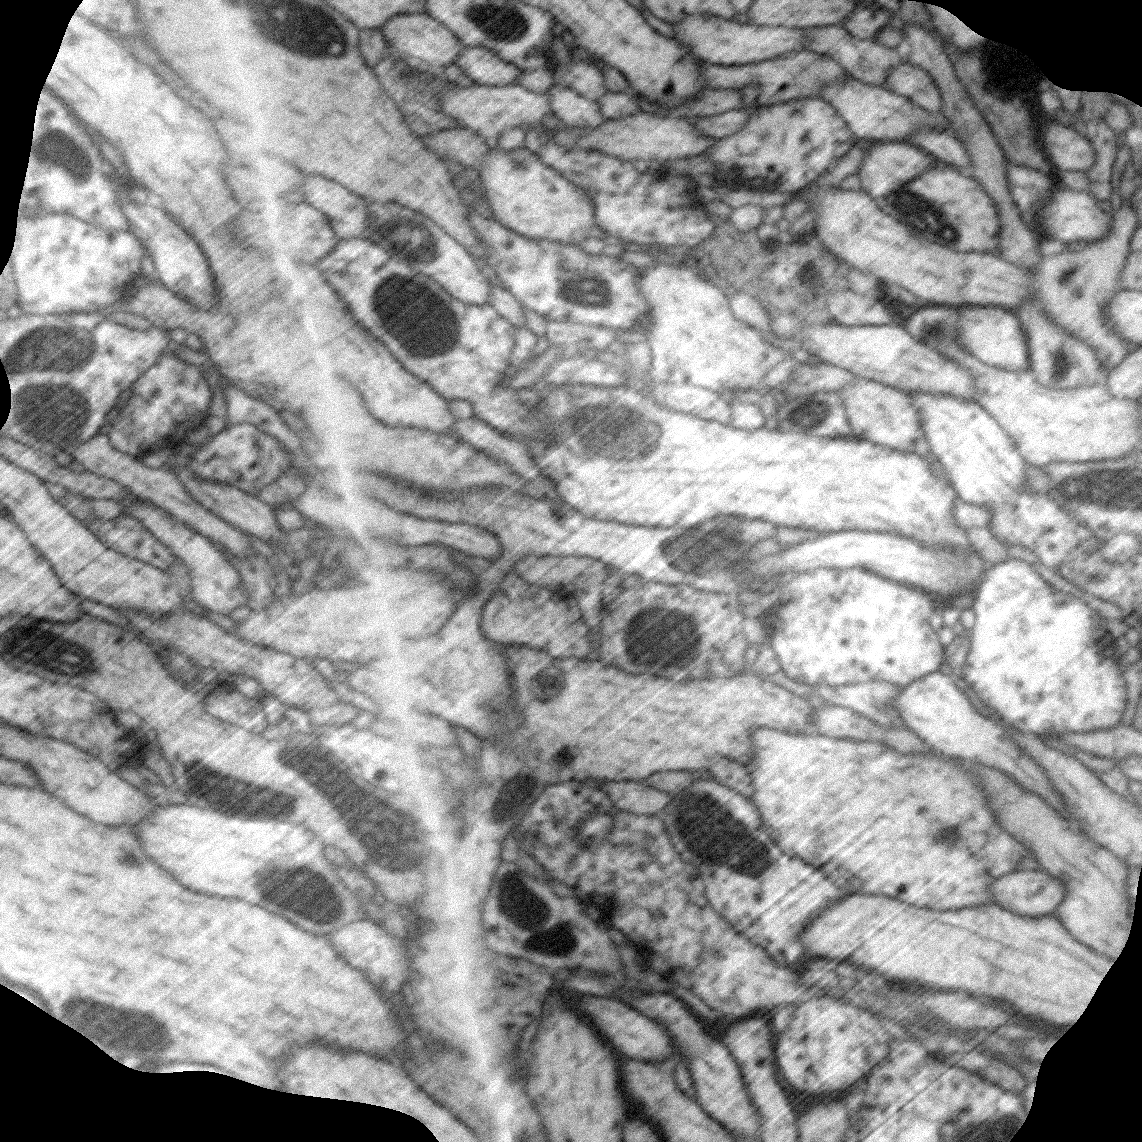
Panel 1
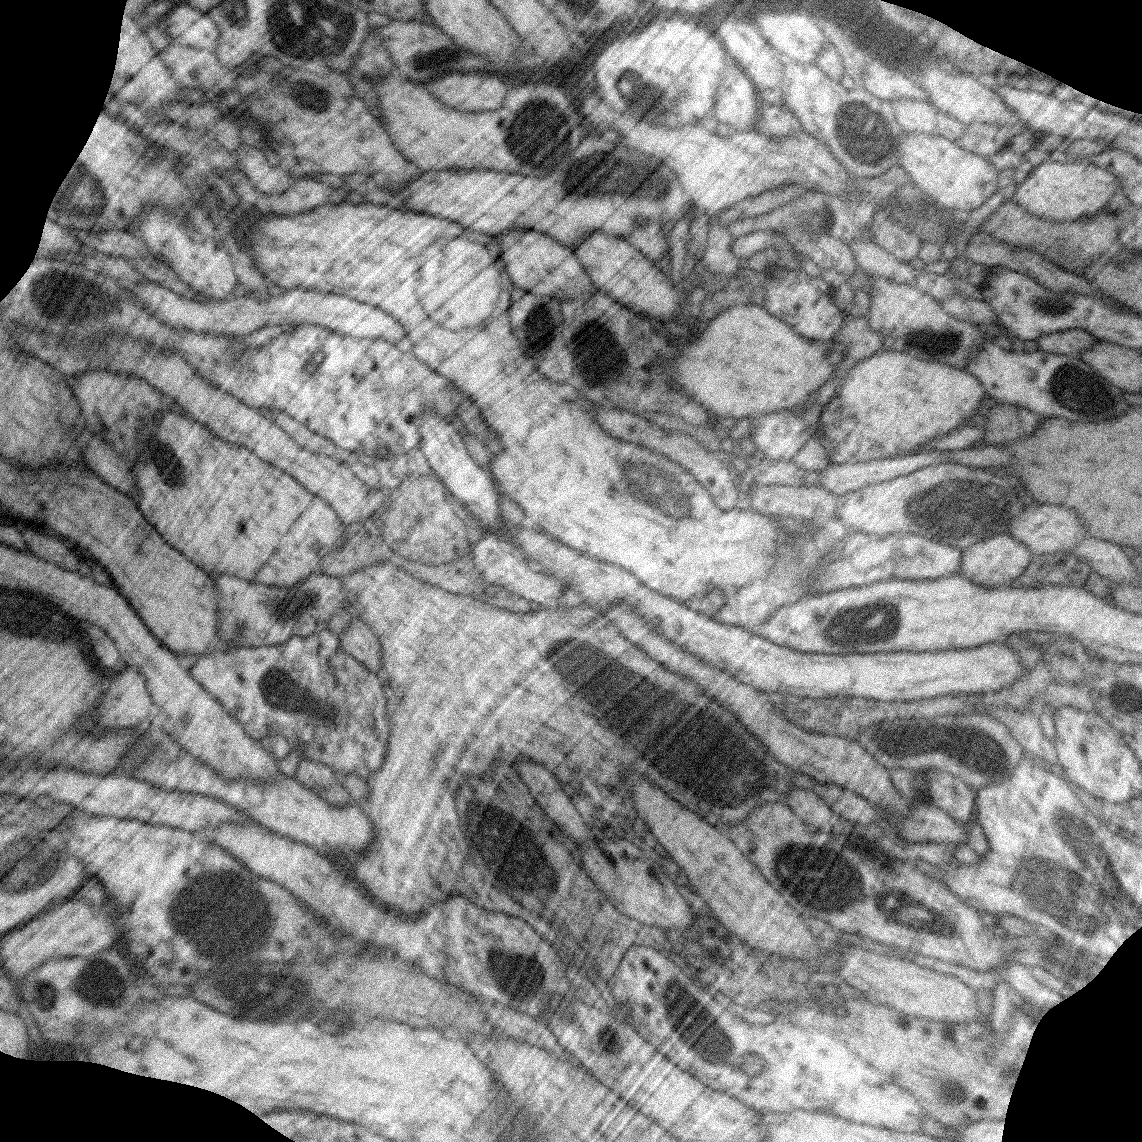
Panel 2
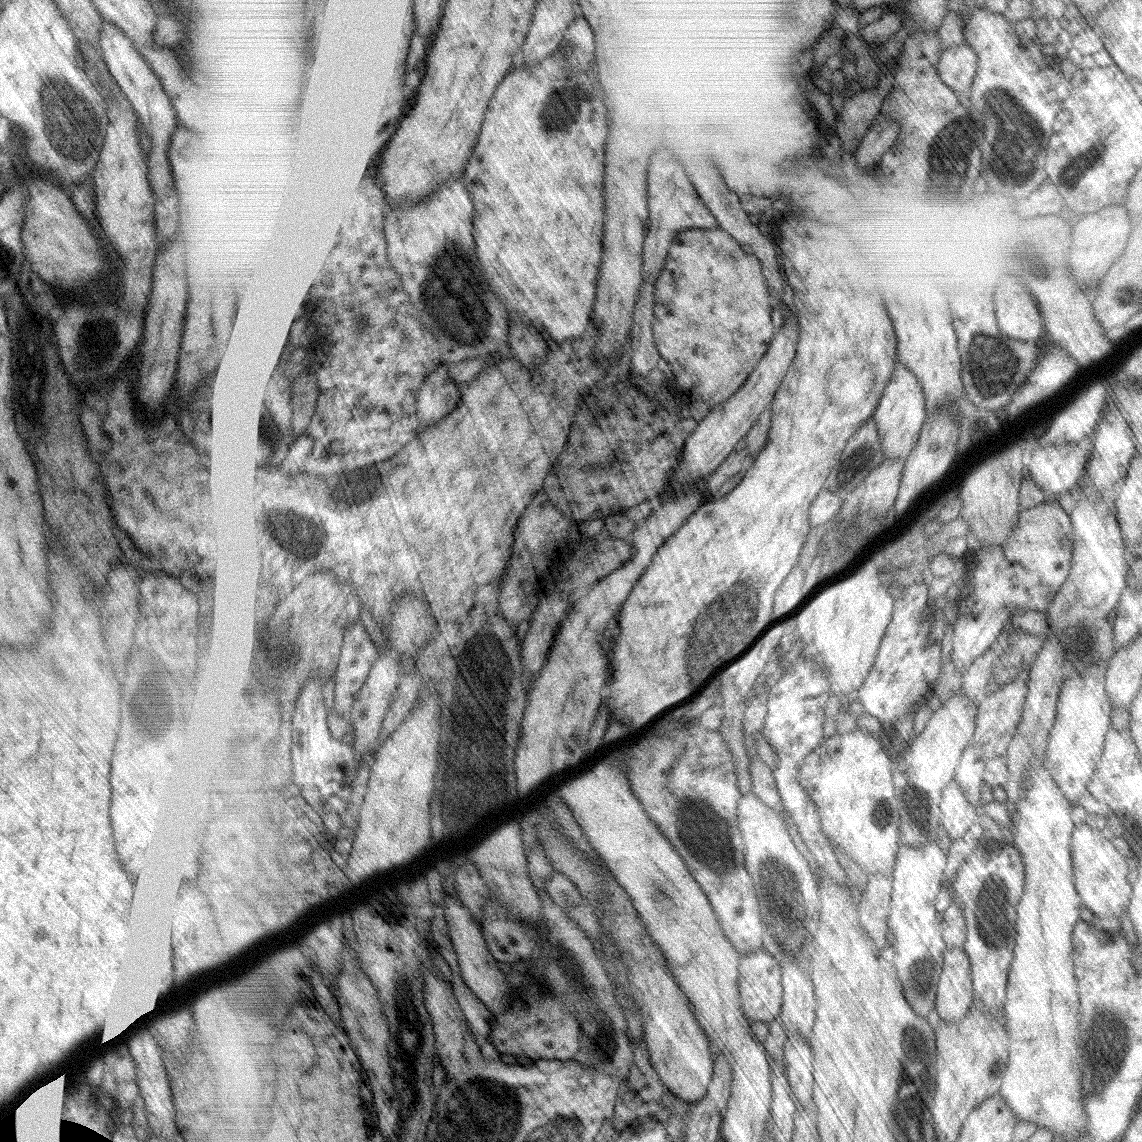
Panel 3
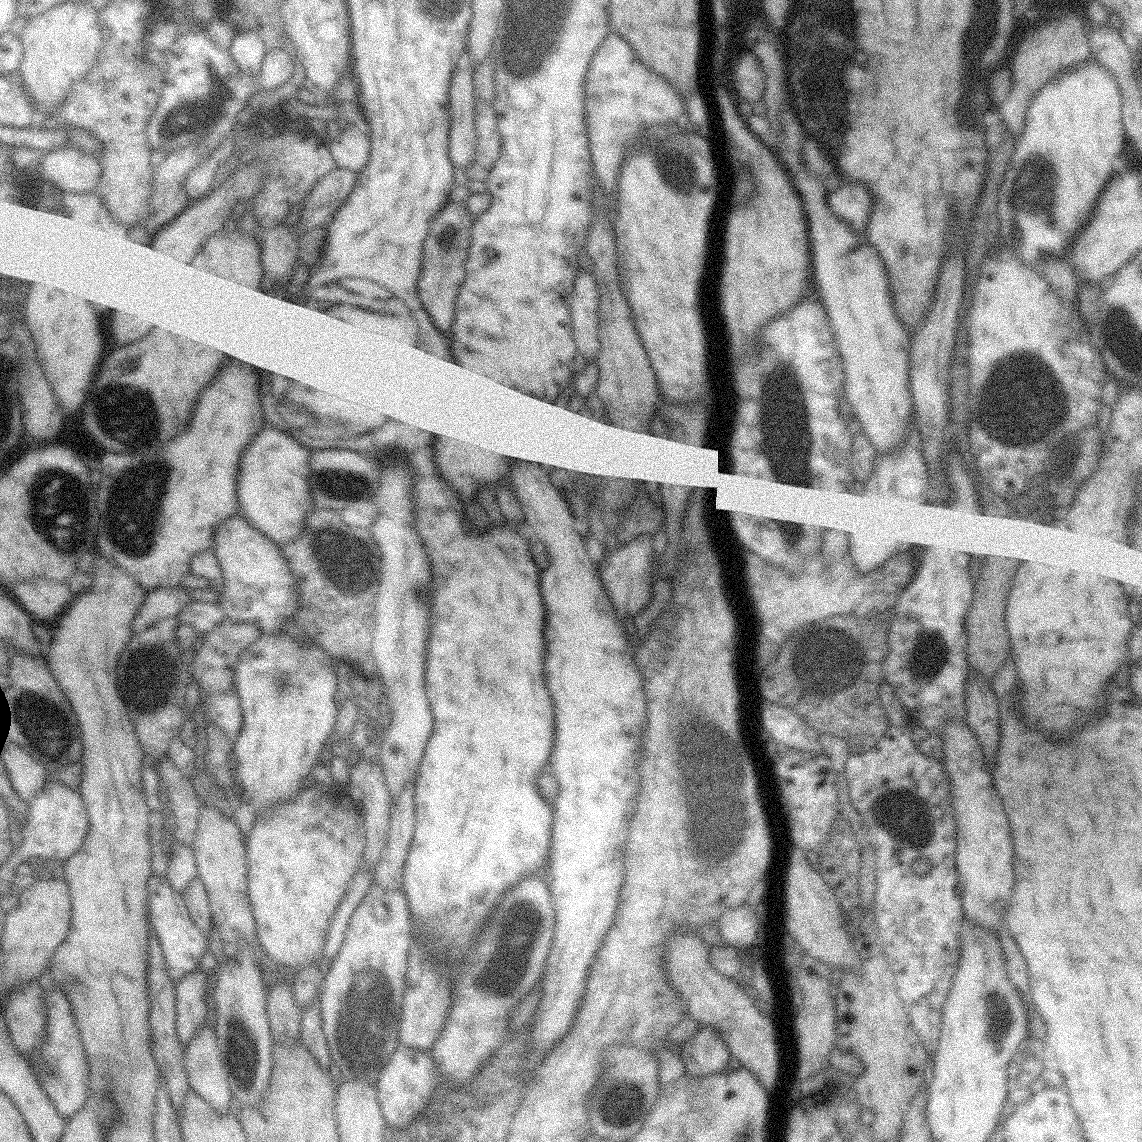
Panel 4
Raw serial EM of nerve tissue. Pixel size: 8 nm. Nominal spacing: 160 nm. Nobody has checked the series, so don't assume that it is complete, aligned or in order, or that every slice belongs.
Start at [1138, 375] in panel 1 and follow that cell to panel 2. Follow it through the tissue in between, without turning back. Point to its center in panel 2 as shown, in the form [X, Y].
[373, 61]

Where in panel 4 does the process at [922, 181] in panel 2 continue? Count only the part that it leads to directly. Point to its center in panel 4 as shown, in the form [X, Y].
[58, 828]

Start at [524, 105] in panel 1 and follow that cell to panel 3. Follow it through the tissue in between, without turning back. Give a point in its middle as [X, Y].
[919, 946]

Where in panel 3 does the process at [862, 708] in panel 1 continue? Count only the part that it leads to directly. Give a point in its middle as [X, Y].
[645, 355]

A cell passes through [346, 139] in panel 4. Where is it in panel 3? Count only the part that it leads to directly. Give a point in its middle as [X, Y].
[882, 133]

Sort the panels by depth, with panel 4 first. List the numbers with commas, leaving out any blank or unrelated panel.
4, 2, 3, 1

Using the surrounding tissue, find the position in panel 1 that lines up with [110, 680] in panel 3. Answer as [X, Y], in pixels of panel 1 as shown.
[274, 929]

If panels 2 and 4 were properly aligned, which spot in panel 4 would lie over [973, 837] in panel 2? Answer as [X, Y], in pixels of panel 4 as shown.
[716, 1055]

